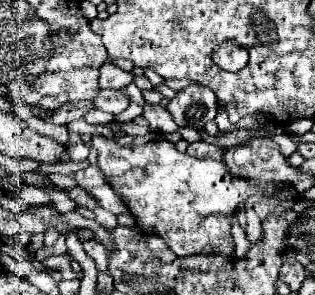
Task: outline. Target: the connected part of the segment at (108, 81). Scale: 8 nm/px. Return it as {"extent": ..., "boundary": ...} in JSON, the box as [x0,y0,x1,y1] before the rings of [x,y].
{"extent":[100,60,134,90],"boundary":[[[106,60],[106,64],[100,68],[100,88],[112,88],[112,90],[122,90],[134,80],[132,72],[120,70],[112,60]]]}

